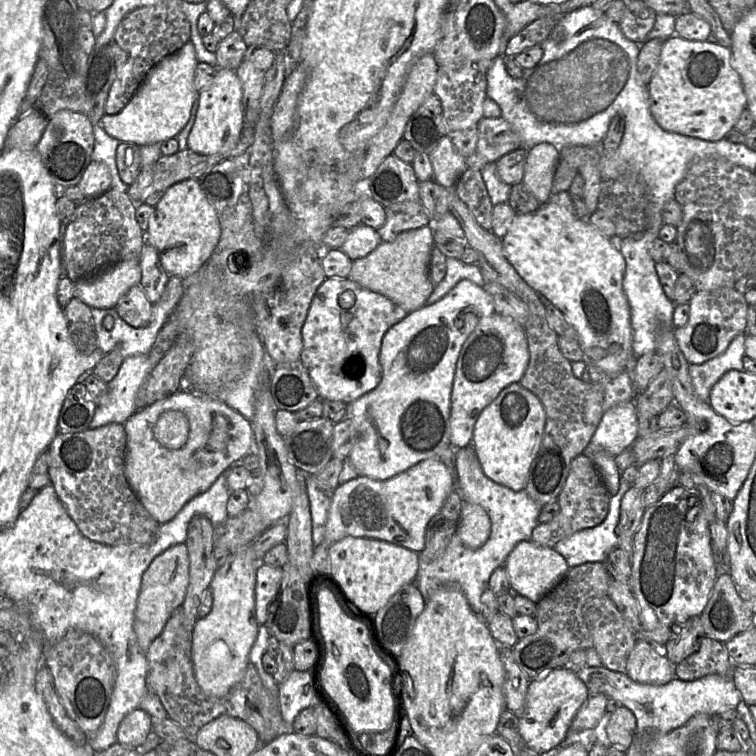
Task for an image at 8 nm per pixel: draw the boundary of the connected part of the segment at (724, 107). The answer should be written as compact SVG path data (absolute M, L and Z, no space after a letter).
M676 34L662 45L659 62L648 85L650 112L656 123L667 132L705 141L724 139L747 108L747 97L740 75L731 66L730 48L709 41L692 41Z

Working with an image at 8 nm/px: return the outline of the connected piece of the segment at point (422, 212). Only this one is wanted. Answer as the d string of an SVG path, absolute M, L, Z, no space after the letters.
M405 201L401 203L391 204L385 207L386 221L377 232L384 242L392 242L396 237L404 231L421 228L430 223L430 218L420 201Z

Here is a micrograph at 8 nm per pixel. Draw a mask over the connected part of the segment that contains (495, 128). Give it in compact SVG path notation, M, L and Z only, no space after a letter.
M502 117L480 120L476 152L487 162L496 162L500 157L519 148L521 146L517 134Z

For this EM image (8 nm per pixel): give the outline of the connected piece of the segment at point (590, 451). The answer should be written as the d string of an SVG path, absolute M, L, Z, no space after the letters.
M628 401L608 409L583 454L590 459L597 452L607 452L613 457L630 448L638 437L636 404Z

